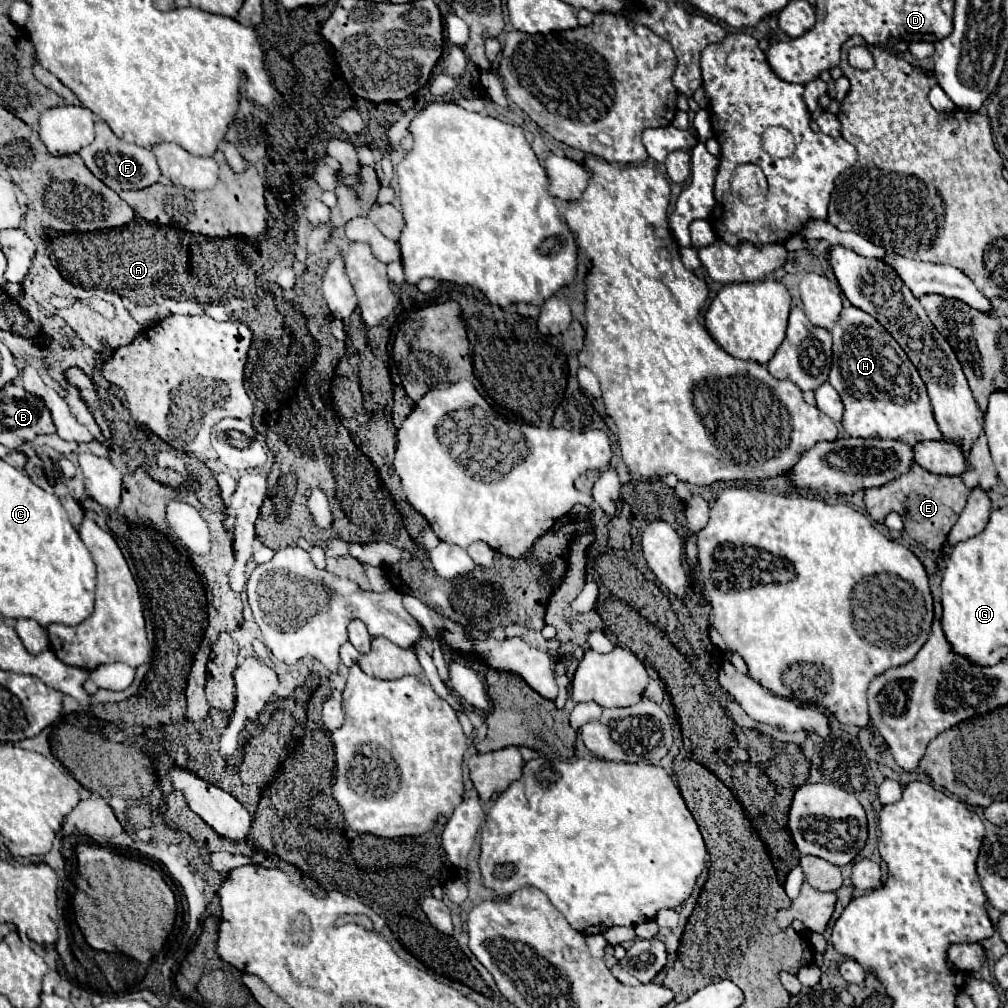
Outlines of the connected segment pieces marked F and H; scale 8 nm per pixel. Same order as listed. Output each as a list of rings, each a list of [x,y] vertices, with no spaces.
[[[104,121],[96,123],[96,139],[88,147],[80,149],[80,157],[84,159],[86,167],[116,193],[120,193],[122,189],[146,189],[160,179],[160,167],[154,153],[150,149],[118,139]]]
[[[848,305],[844,307],[840,319],[836,321],[830,333],[834,339],[834,347],[832,347],[834,361],[832,361],[832,371],[830,371],[828,381],[838,391],[846,407],[844,417],[842,417],[842,427],[850,437],[896,439],[908,445],[916,445],[926,439],[942,439],[942,433],[932,415],[932,407],[930,407],[924,381],[920,379],[916,367],[910,363],[902,347],[872,315],[864,313],[862,309],[856,309],[854,305]]]

